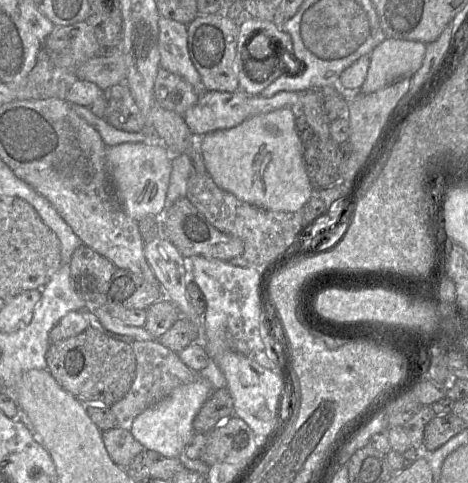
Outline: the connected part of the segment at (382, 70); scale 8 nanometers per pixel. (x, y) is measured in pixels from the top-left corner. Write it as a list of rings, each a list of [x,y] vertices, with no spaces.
[[[386,38],[370,53],[361,92],[376,92],[400,79],[412,77],[421,67],[425,51],[425,43]]]

